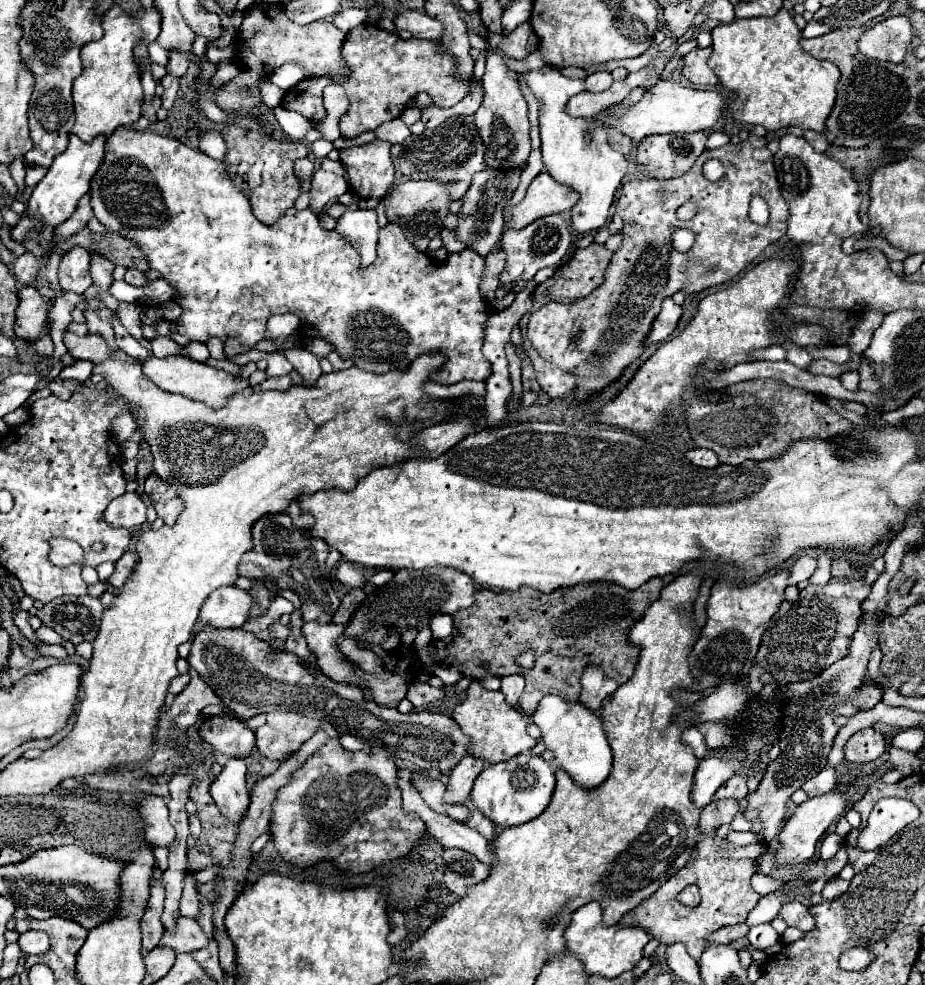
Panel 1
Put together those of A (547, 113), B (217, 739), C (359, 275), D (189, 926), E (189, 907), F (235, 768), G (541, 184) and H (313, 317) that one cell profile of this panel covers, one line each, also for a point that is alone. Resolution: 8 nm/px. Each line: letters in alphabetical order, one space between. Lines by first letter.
A
B
C H
D
E
F
G

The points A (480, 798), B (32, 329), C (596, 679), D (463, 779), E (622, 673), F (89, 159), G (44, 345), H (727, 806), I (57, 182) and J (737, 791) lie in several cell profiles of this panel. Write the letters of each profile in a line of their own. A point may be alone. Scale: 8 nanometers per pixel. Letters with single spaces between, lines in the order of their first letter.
A
B
C
D
E
F I
G
H
J

